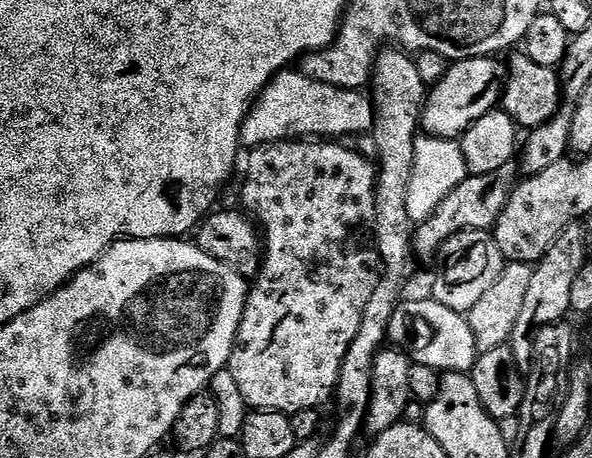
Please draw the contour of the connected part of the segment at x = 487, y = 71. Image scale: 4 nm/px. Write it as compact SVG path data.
M494 57L467 58L463 62L451 62L442 79L430 87L427 102L423 106L421 126L430 137L458 139L481 116L500 105L505 89L501 66Z

